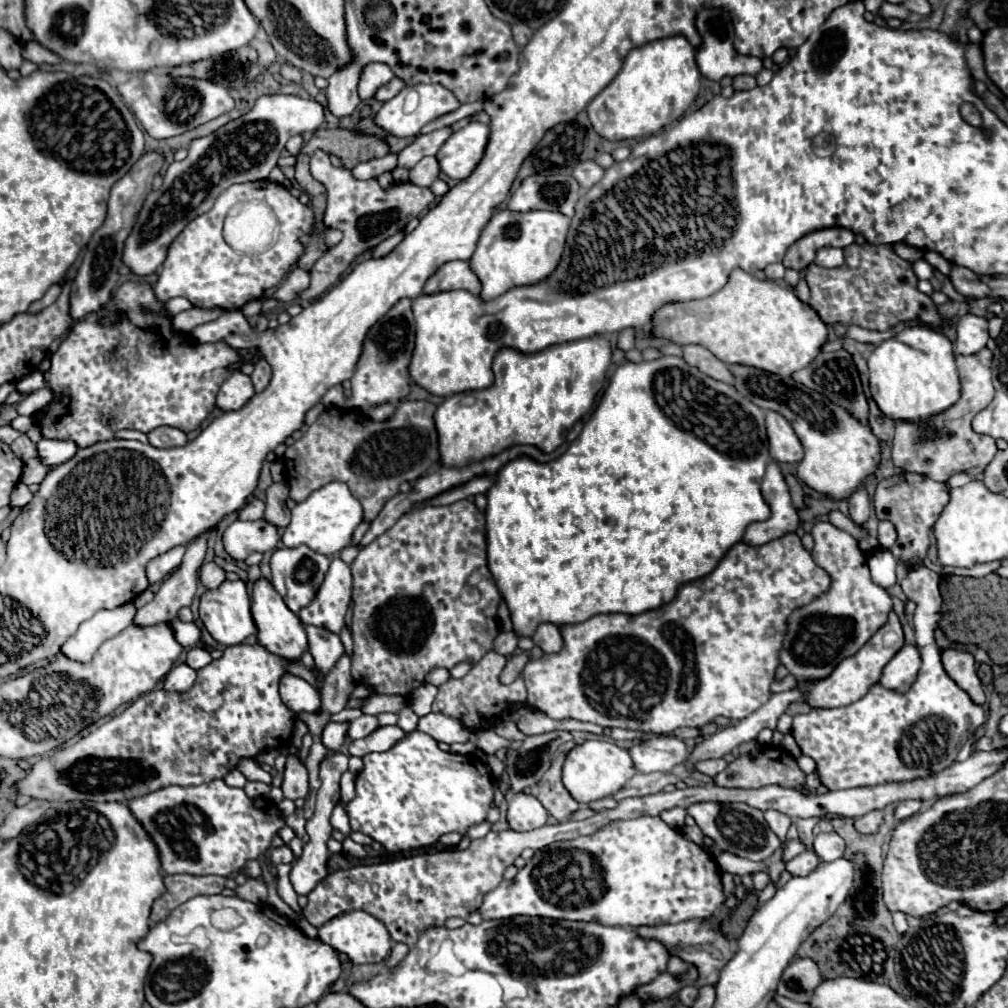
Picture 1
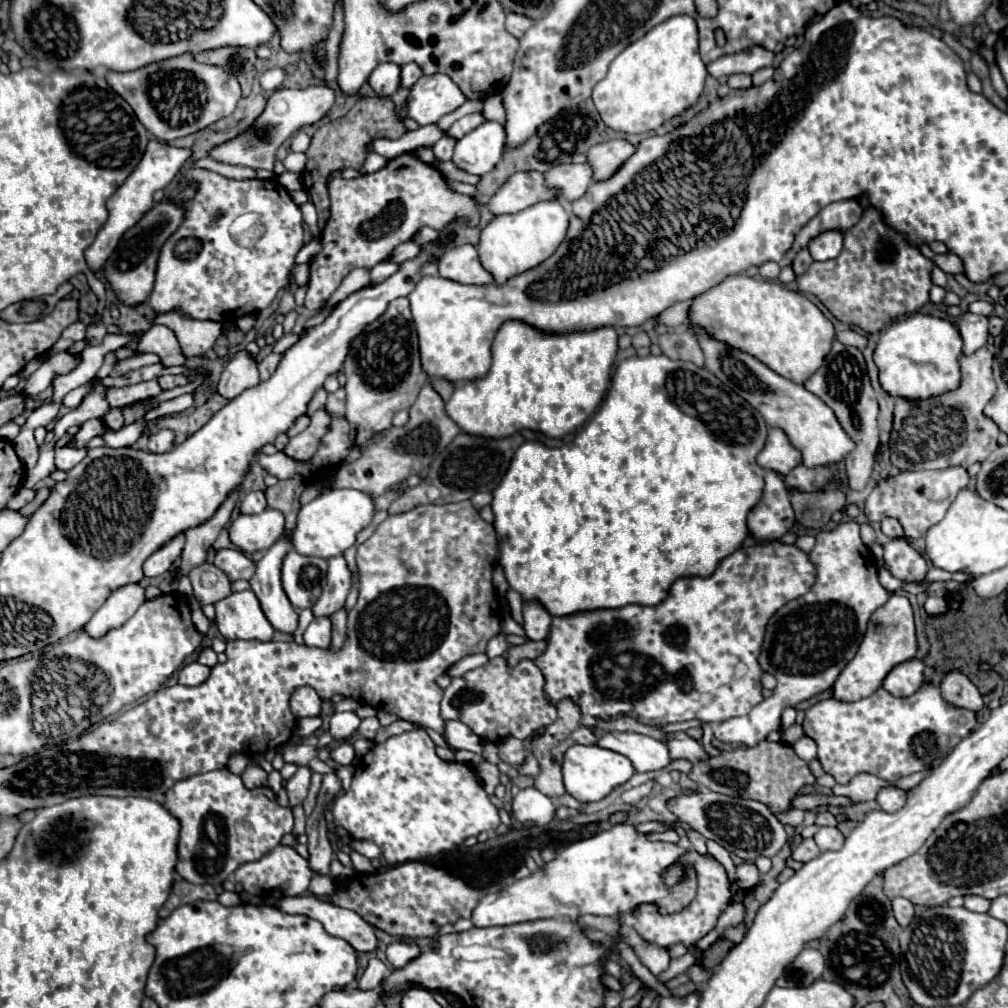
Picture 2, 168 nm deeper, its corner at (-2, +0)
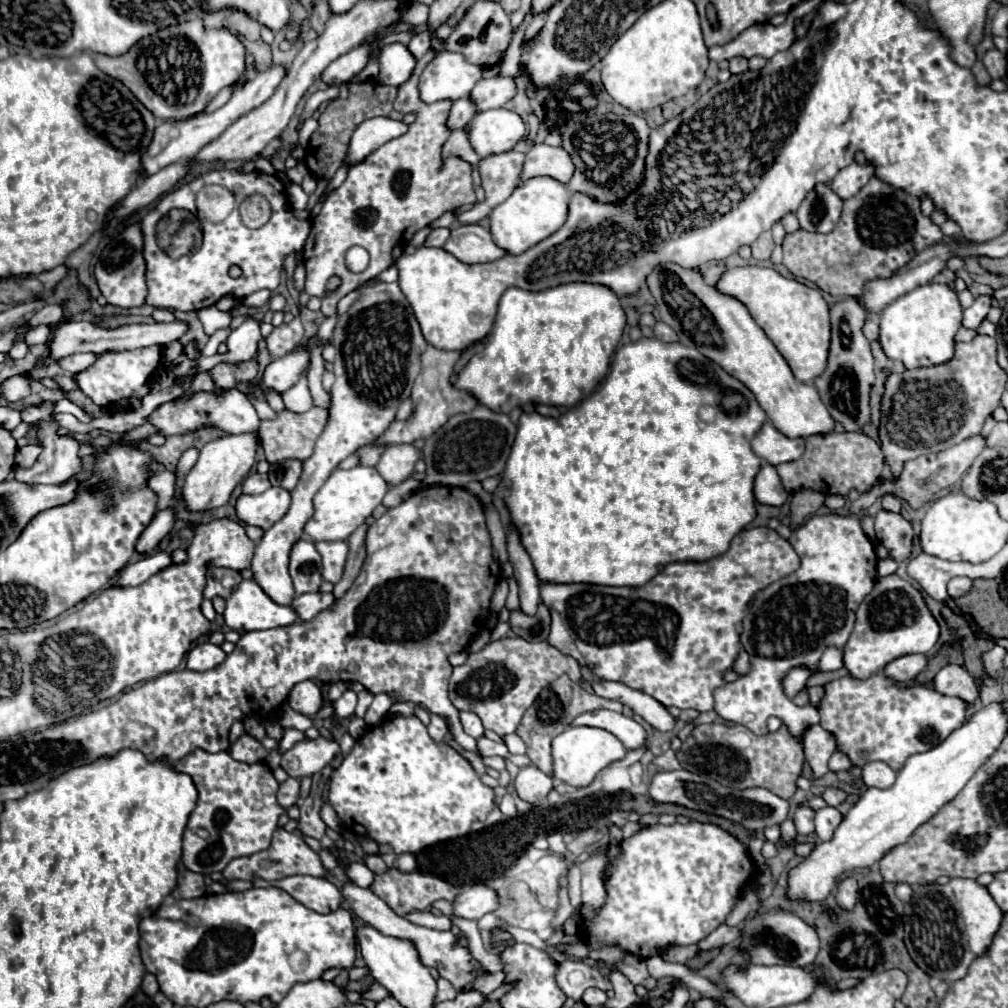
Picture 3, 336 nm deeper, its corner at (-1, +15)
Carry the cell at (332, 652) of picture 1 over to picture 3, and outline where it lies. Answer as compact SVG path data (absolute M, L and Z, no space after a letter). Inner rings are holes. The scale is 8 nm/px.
M314 592L314 594L296 596L290 606L294 608L294 612L298 612L298 618L300 618L302 622L310 622L314 616L318 616L320 612L324 612L324 610L330 608L332 604L334 604L334 596L332 596L332 594Z

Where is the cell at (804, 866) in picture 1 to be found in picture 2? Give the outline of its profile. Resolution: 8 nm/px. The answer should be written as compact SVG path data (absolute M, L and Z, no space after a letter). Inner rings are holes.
M803 839L799 845L797 845L797 849L793 851L793 859L795 861L811 861L811 859L815 859L817 855L819 855L821 851L819 851L819 847L815 845L815 841L813 839Z

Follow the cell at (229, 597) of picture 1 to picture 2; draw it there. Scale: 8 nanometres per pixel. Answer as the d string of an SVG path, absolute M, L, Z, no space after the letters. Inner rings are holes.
M253 591L233 593L227 599L221 599L215 603L215 611L215 623L227 641L245 639L267 643L275 635L275 629L267 621Z

